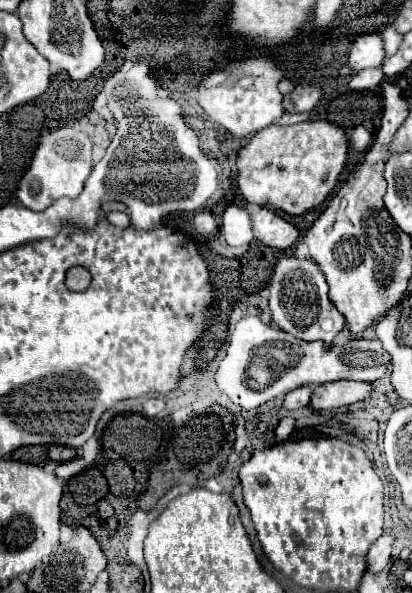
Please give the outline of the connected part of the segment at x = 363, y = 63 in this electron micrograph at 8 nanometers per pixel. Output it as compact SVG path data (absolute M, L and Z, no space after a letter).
M367 33L355 39L353 49L349 53L349 67L355 71L363 71L369 67L381 67L385 59L383 39L377 33Z

